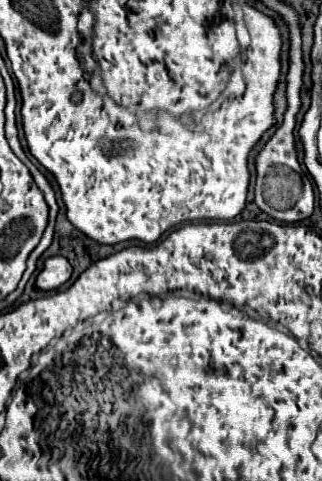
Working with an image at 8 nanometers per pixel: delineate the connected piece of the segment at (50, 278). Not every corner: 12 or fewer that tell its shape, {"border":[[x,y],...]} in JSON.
{"border":[[63,256],[45,260],[37,288],[55,290],[71,278]]}

